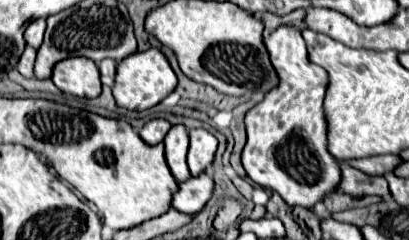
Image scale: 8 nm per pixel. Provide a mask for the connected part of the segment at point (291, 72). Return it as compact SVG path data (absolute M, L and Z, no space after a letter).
M279 27L265 37L269 59L277 71L279 85L261 103L245 113L247 145L241 163L253 183L275 189L289 205L309 207L333 193L337 187L339 163L325 147L323 97L327 87L325 69L309 63L305 41L299 29Z

